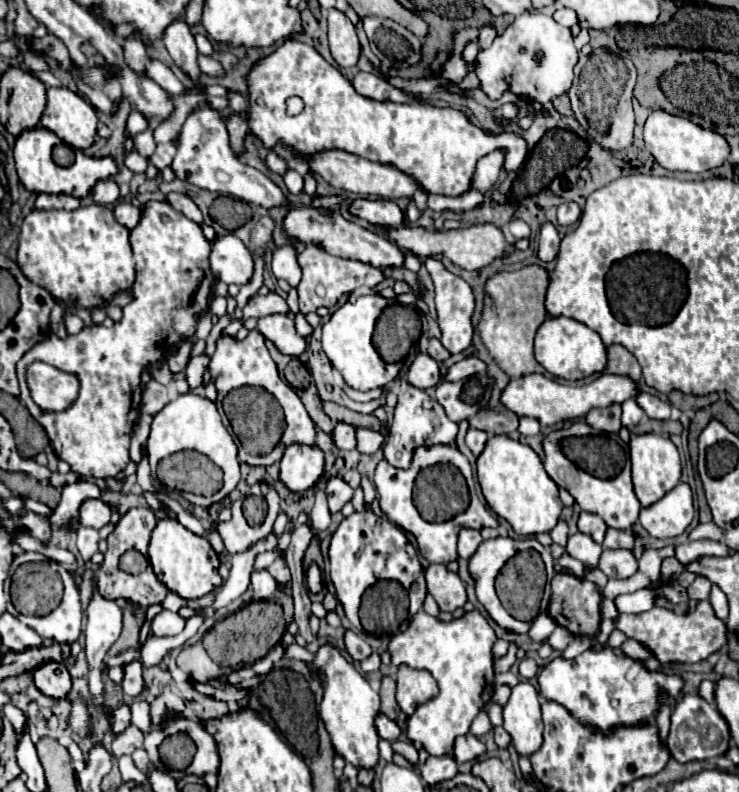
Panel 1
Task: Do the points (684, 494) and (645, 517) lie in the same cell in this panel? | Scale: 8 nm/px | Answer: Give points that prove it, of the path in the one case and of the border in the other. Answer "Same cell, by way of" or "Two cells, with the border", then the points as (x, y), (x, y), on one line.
Same cell, by way of (665, 511)

